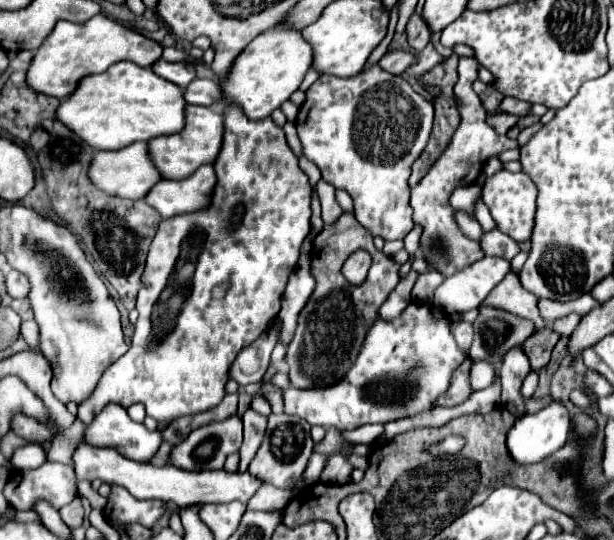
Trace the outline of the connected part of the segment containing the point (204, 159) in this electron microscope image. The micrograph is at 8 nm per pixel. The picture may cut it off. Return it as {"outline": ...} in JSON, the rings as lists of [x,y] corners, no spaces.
{"outline":[[[186,106],[186,126],[178,134],[158,136],[148,140],[148,152],[154,168],[166,180],[178,180],[190,176],[198,166],[212,164],[222,146],[222,132],[224,132],[224,118],[218,110],[206,106]]]}

